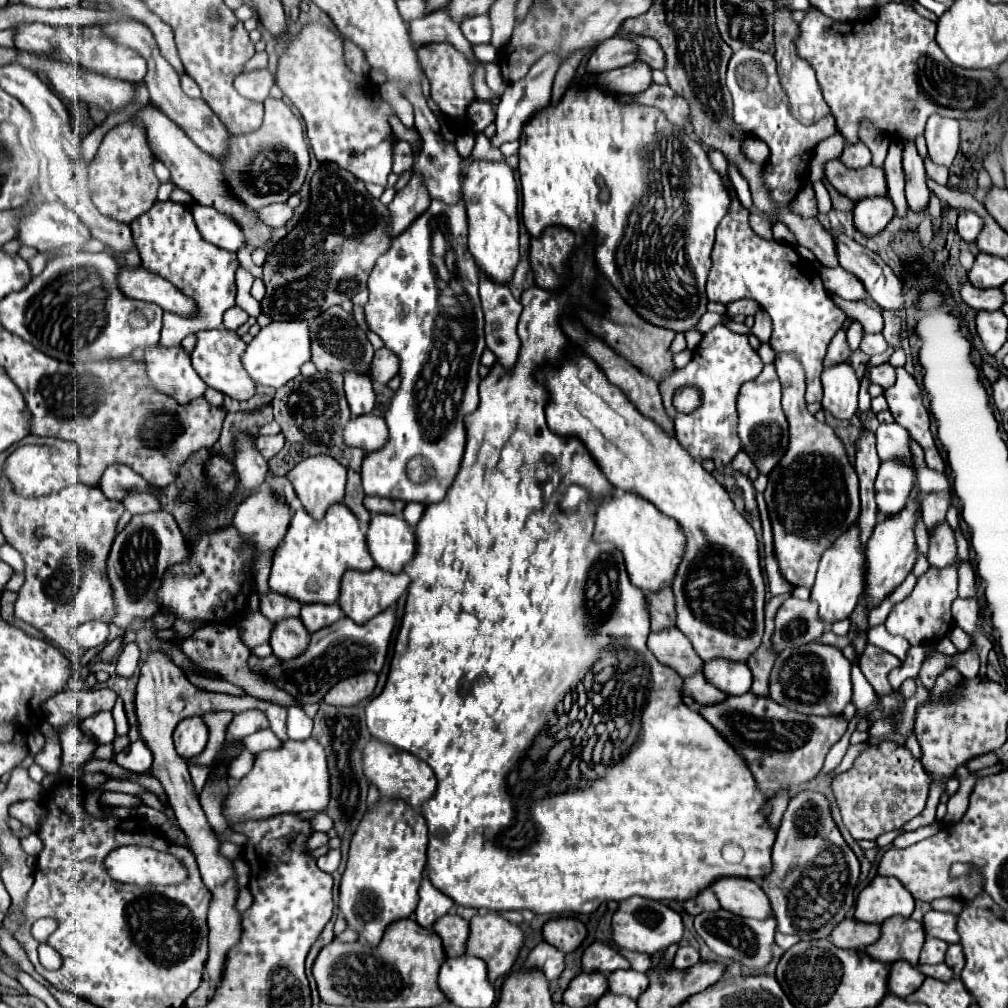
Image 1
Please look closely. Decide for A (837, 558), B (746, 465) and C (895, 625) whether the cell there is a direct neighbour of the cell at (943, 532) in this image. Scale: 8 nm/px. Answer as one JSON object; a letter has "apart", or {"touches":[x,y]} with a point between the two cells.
{"A":"apart","B":"apart","C":{"touches":[955,556]}}

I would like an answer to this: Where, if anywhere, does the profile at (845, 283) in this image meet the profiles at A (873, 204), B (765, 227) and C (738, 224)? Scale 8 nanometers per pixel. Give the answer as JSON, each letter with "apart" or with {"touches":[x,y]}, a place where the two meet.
{"A":"apart","B":"apart","C":{"touches":[822,281]}}

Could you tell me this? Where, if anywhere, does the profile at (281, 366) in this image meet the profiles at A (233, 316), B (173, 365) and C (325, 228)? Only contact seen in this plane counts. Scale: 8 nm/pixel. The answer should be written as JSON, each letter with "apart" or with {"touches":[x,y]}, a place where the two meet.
{"A":"apart","B":"apart","C":{"touches":[291,320]}}

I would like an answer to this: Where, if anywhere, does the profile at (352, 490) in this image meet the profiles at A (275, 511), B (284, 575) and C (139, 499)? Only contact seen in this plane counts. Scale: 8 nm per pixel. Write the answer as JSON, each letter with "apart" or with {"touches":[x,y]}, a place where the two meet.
{"A":"apart","B":{"touches":[354,516]},"C":"apart"}

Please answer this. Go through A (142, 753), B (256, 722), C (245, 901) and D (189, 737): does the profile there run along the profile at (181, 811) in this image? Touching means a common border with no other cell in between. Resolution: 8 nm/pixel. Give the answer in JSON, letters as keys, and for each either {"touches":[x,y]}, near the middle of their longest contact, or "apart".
{"A":{"touches":[148,750]},"B":{"touches":[260,710]},"C":{"touches":[235,903]},"D":{"touches":[173,740]}}

